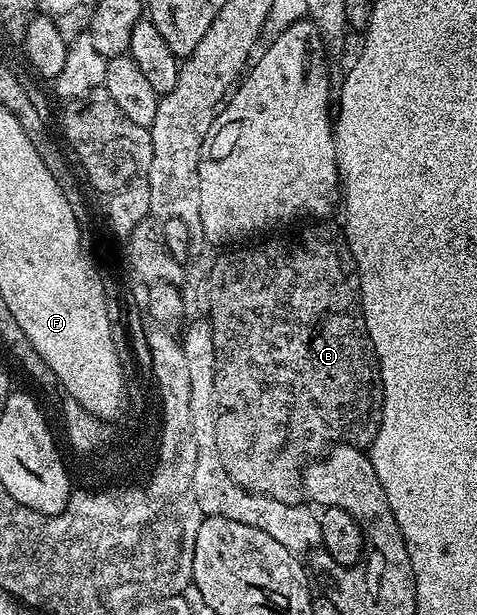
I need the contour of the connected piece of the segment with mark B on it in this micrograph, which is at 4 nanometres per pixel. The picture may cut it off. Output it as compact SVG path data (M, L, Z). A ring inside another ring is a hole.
M307 221L287 229L292 231L284 230L282 233L272 234L267 237L272 239L267 239L264 243L227 251L224 255L216 257L215 264L211 267L211 276L207 279L207 299L211 302L209 318L215 346L213 406L217 429L217 453L221 457L221 465L225 465L234 483L239 483L247 491L258 491L259 494L268 495L271 499L282 503L297 503L304 498L303 473L309 457L318 456L328 445L343 444L360 449L370 448L372 441L377 437L377 429L383 416L383 382L379 372L379 358L375 355L363 320L363 305L359 297L359 266L356 265L347 244L344 228L331 222L335 221Z

